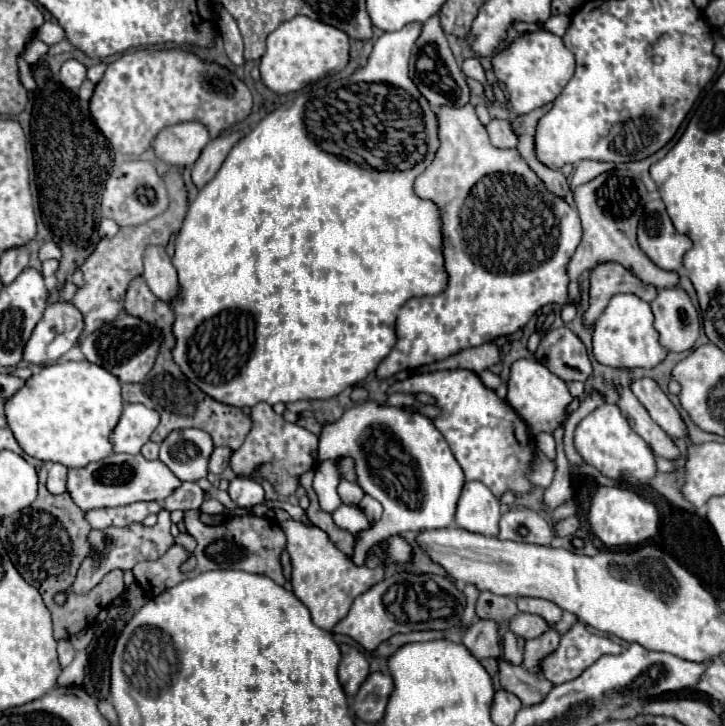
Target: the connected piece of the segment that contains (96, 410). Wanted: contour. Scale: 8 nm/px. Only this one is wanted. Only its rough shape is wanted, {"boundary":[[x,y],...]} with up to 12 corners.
{"boundary":[[89,361],[47,365],[5,407],[35,459],[113,453],[121,381]]}

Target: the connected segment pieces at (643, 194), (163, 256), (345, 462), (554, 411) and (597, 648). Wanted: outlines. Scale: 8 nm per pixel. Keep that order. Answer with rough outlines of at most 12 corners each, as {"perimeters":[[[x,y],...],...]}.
{"perimeters":[[[629,169],[601,173],[573,191],[583,241],[577,275],[621,263],[659,289],[679,275],[655,267],[637,245],[649,193]],[[147,247],[143,279],[171,303],[181,291],[165,247]],[[351,457],[337,459],[341,479],[357,481],[355,461]],[[531,359],[511,365],[507,401],[533,437],[567,417],[569,387]],[[577,621],[539,669],[555,685],[577,679],[605,653],[609,637]]]}

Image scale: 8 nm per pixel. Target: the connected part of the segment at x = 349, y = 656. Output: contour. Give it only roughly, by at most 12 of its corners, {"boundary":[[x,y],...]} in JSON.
{"boundary":[[341,645],[337,667],[345,695],[353,697],[369,675],[367,657]]}

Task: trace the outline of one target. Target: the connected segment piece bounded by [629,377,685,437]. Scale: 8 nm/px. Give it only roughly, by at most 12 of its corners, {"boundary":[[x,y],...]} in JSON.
{"boundary":[[653,379],[629,389],[651,419],[671,437],[685,437],[685,425]]}

